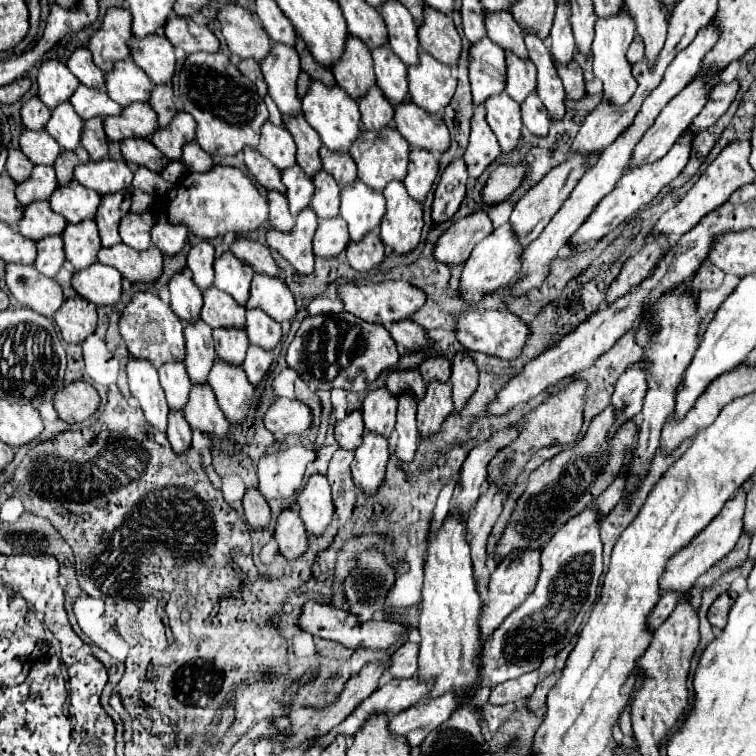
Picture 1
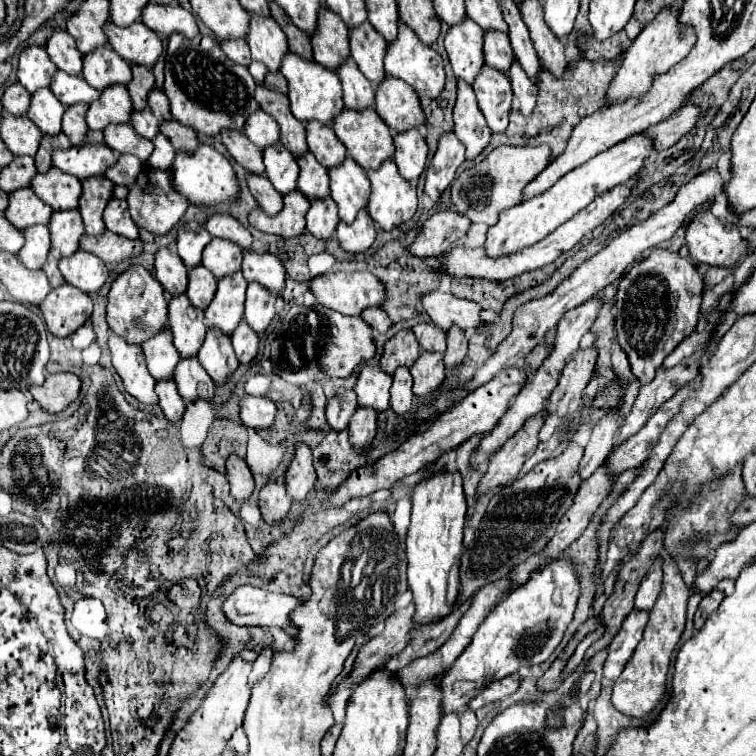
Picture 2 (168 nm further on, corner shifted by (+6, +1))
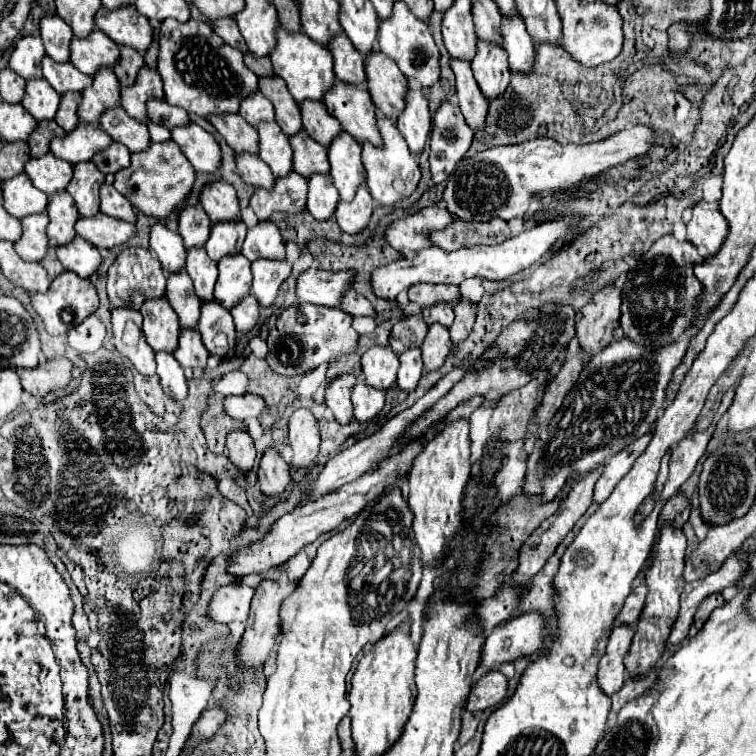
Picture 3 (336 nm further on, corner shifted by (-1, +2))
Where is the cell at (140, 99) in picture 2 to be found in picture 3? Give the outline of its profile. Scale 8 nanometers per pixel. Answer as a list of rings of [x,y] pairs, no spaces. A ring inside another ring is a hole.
[[[120,46],[118,66],[114,66],[114,74],[122,86],[132,86],[138,70],[144,66],[144,58],[130,46]]]

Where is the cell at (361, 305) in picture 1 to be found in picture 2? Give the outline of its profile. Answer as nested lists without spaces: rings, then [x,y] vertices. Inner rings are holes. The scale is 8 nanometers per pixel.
[[[329,271],[311,281],[311,291],[319,305],[343,315],[361,315],[369,307],[383,307],[383,299],[387,299],[383,281],[367,271]]]

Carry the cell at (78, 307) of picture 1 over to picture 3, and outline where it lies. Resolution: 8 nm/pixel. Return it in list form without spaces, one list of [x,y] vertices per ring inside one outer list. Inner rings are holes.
[[[64,270],[52,280],[50,288],[44,294],[32,296],[32,308],[42,318],[46,332],[52,336],[60,336],[66,334],[70,328],[78,326],[90,314],[94,314],[94,310],[98,308],[98,294],[90,278],[78,278],[78,274],[74,274],[72,270]]]

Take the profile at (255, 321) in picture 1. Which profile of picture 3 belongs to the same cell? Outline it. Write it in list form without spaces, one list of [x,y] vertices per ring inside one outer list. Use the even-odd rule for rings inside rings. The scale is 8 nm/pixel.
[[[258,260],[252,262],[252,294],[258,298],[258,302],[266,308],[276,300],[280,284],[290,276],[292,266],[288,260],[284,262],[272,262],[272,260]]]

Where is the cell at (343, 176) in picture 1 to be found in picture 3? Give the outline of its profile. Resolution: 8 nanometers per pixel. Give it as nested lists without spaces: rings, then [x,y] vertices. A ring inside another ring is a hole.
[[[302,102],[300,112],[304,130],[322,146],[330,146],[332,138],[342,132],[340,122],[334,116],[330,116],[322,102]]]

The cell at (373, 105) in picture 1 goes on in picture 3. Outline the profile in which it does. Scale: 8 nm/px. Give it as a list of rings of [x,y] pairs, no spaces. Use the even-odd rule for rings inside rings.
[[[340,32],[328,42],[328,50],[334,56],[334,76],[336,80],[344,80],[348,84],[364,84],[364,58],[354,50],[352,42]]]

